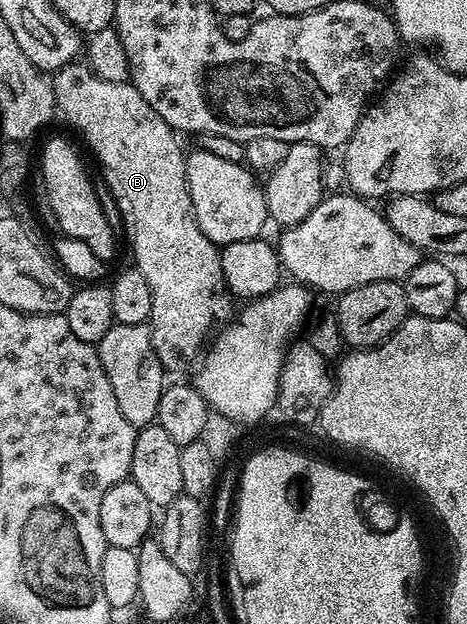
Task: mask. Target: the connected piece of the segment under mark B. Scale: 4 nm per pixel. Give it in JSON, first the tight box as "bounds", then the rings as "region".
{"bounds":[53,64,232,372],"region":[[[71,64],[53,75],[57,113],[61,117],[63,114],[82,133],[83,140],[90,145],[91,152],[103,166],[106,186],[114,197],[114,206],[122,217],[122,226],[126,229],[126,238],[134,253],[133,265],[144,272],[144,280],[148,280],[148,289],[152,291],[152,312],[148,325],[152,348],[156,348],[160,364],[167,372],[186,370],[199,361],[215,327],[225,323],[232,314],[232,295],[220,268],[219,247],[208,240],[208,236],[200,232],[200,224],[196,224],[192,196],[186,183],[187,155],[184,150],[182,154],[176,131],[159,116],[152,104],[148,104],[148,100],[144,100],[144,96],[140,96],[140,92],[136,92],[129,81],[104,80],[91,72],[89,65],[78,65]]]}

